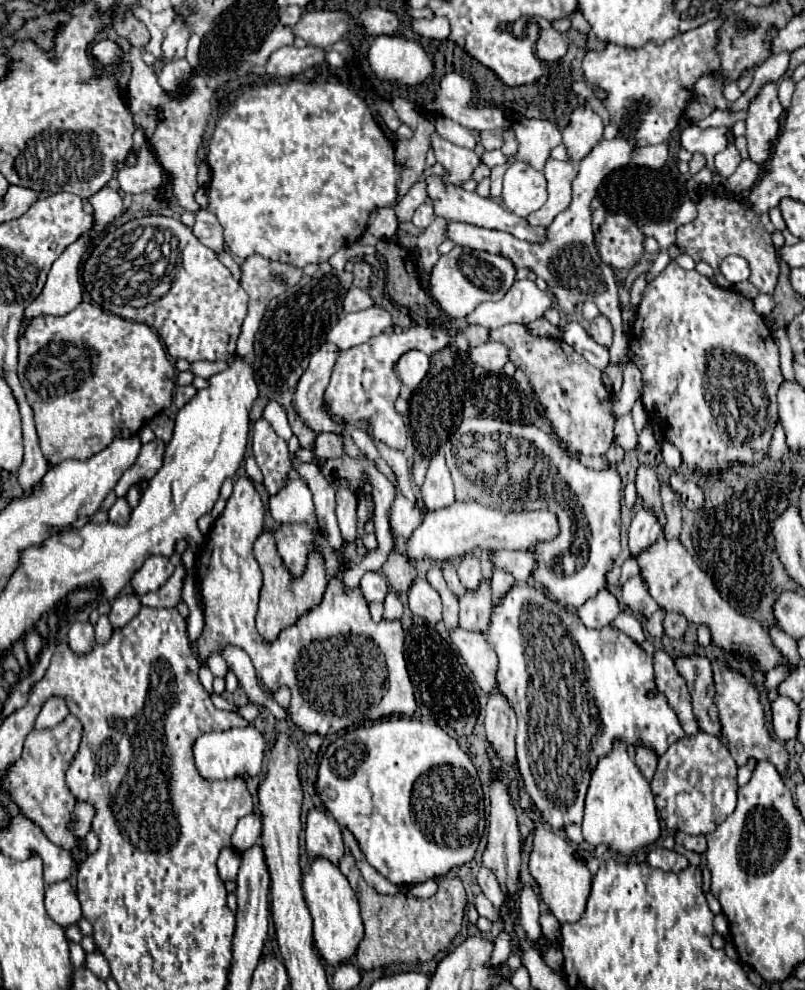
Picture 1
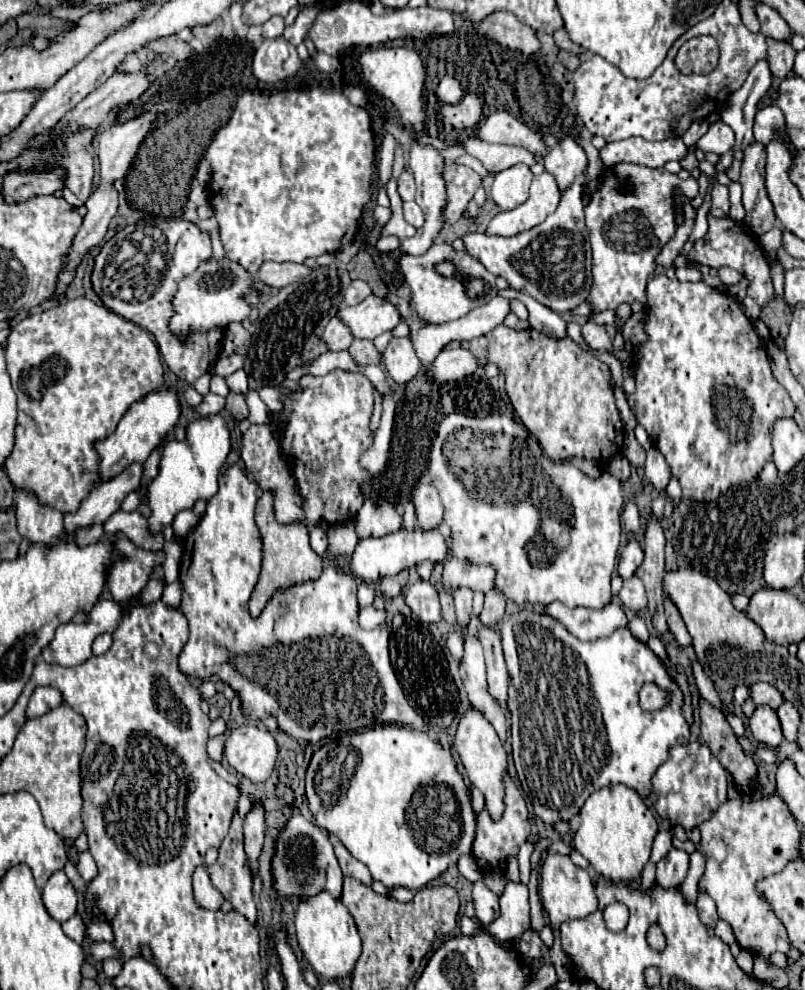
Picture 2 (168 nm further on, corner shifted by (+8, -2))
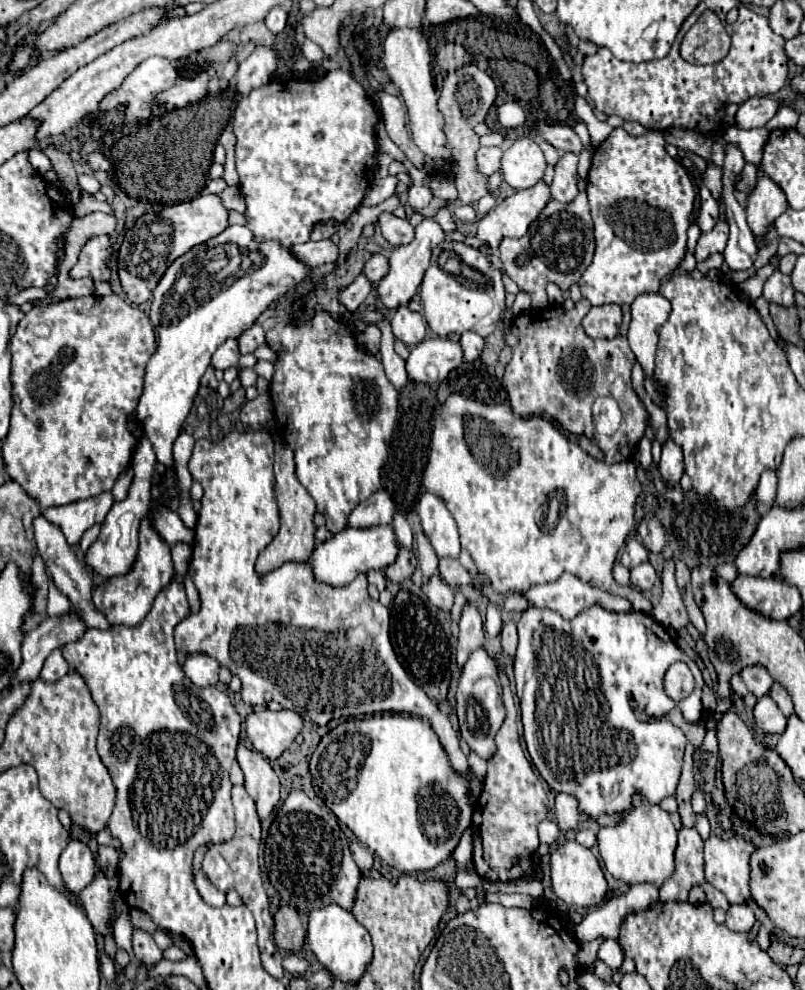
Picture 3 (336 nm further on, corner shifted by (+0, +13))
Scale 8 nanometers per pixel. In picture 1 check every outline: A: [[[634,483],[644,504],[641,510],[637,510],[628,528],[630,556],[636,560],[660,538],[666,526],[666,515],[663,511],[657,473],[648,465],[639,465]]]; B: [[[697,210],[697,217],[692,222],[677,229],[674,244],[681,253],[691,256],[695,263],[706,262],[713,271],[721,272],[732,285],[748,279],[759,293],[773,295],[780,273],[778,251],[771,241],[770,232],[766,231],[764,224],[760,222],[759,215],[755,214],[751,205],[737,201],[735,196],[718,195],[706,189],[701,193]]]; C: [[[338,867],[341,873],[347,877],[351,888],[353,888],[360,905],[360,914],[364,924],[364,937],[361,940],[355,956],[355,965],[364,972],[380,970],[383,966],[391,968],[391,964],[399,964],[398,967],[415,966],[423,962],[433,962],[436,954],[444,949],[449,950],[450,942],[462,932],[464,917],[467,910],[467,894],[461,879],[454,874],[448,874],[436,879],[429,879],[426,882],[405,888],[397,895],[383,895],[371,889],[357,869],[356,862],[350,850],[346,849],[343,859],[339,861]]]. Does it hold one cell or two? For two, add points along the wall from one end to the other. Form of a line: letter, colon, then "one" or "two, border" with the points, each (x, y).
A: two, border (644, 507), (653, 514), (663, 527)
B: two, border (718, 270), (718, 266), (728, 255), (736, 254), (747, 262), (749, 270), (748, 279)
C: two, border (436, 879), (436, 892), (426, 898), (415, 897), (403, 891)

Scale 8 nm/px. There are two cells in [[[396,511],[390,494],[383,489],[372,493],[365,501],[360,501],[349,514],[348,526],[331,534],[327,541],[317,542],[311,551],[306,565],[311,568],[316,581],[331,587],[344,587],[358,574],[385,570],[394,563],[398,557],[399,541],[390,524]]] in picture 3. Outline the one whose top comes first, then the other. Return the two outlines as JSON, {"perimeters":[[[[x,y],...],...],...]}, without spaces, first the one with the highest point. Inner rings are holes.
{"perimeters":[[[[383,489],[360,501],[349,514],[348,527],[368,529],[379,525],[390,525],[396,513],[396,505],[390,494]]],[[[379,525],[368,529],[345,527],[337,533],[331,534],[327,541],[317,542],[306,565],[311,568],[313,576],[319,583],[326,583],[331,587],[344,587],[351,583],[358,574],[371,570],[380,570],[398,557],[399,541],[390,525]]]]}

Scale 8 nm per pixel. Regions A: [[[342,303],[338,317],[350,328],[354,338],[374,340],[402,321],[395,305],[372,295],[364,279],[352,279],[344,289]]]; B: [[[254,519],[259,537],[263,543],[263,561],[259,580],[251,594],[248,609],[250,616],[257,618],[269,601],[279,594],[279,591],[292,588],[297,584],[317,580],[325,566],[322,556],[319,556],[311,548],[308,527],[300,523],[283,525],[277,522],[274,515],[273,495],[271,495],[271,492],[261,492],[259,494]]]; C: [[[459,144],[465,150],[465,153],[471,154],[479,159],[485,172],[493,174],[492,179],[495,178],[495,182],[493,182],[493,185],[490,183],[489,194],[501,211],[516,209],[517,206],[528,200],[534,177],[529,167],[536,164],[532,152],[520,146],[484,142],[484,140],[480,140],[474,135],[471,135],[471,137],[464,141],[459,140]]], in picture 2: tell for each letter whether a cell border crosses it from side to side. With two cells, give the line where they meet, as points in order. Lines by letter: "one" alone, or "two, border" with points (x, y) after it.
A: two, border (371, 295), (358, 303), (343, 304)
B: one
C: two, border (530, 166), (519, 162), (493, 174)

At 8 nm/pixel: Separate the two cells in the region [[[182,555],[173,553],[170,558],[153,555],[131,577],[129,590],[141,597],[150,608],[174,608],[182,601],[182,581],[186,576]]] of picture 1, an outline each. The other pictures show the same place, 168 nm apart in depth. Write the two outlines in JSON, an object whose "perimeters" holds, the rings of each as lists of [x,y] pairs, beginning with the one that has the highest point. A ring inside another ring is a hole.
{"perimeters":[[[[173,553],[170,556],[170,560],[176,567],[174,574],[155,592],[140,596],[144,606],[150,606],[150,608],[174,608],[177,606],[177,603],[182,601],[182,581],[187,571],[182,564],[182,555]]],[[[153,555],[133,574],[129,590],[138,597],[155,592],[169,580],[169,577],[174,574],[174,570],[176,570],[176,567],[172,564],[170,558]]]]}

